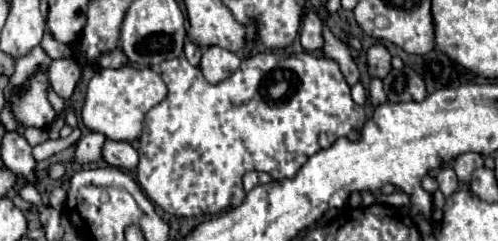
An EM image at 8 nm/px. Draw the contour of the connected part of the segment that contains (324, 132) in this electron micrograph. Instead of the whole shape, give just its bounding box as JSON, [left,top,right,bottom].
[137,51,365,217]

